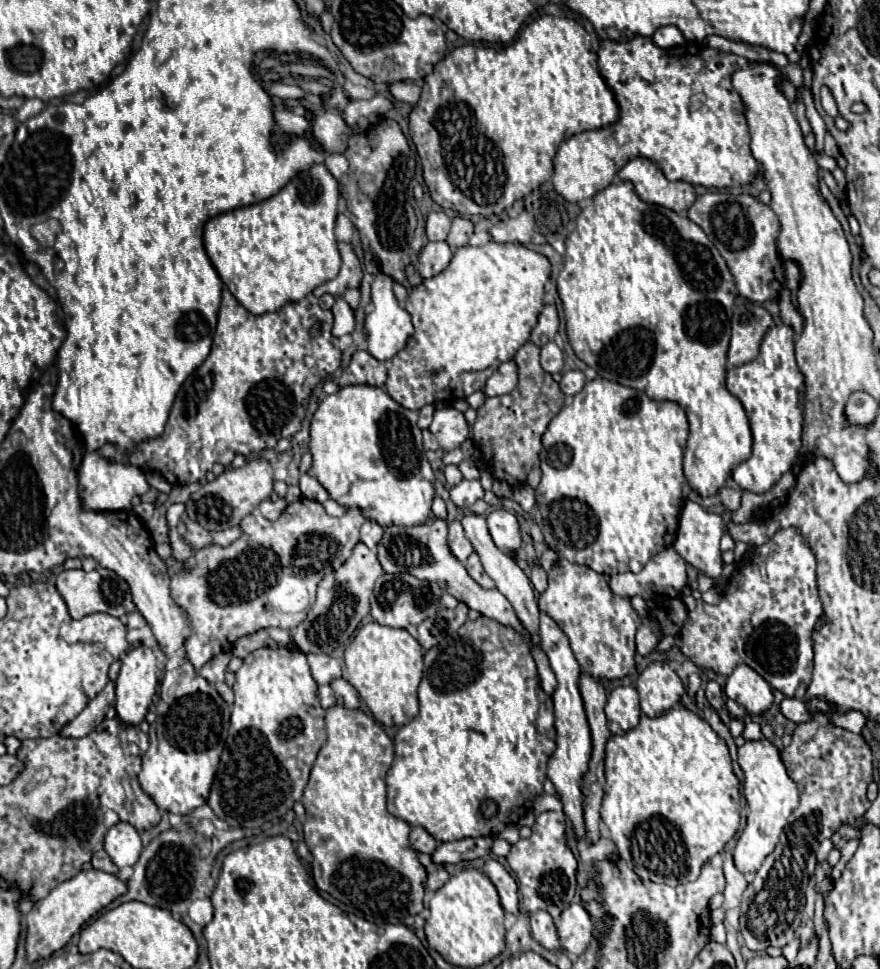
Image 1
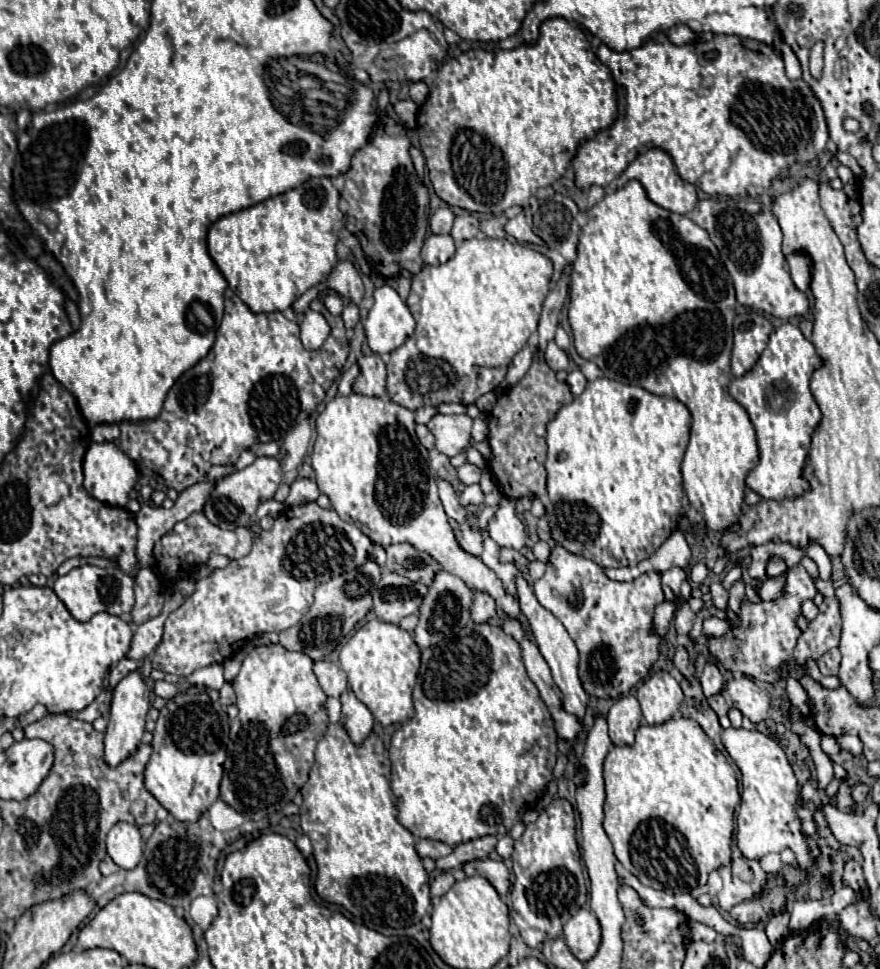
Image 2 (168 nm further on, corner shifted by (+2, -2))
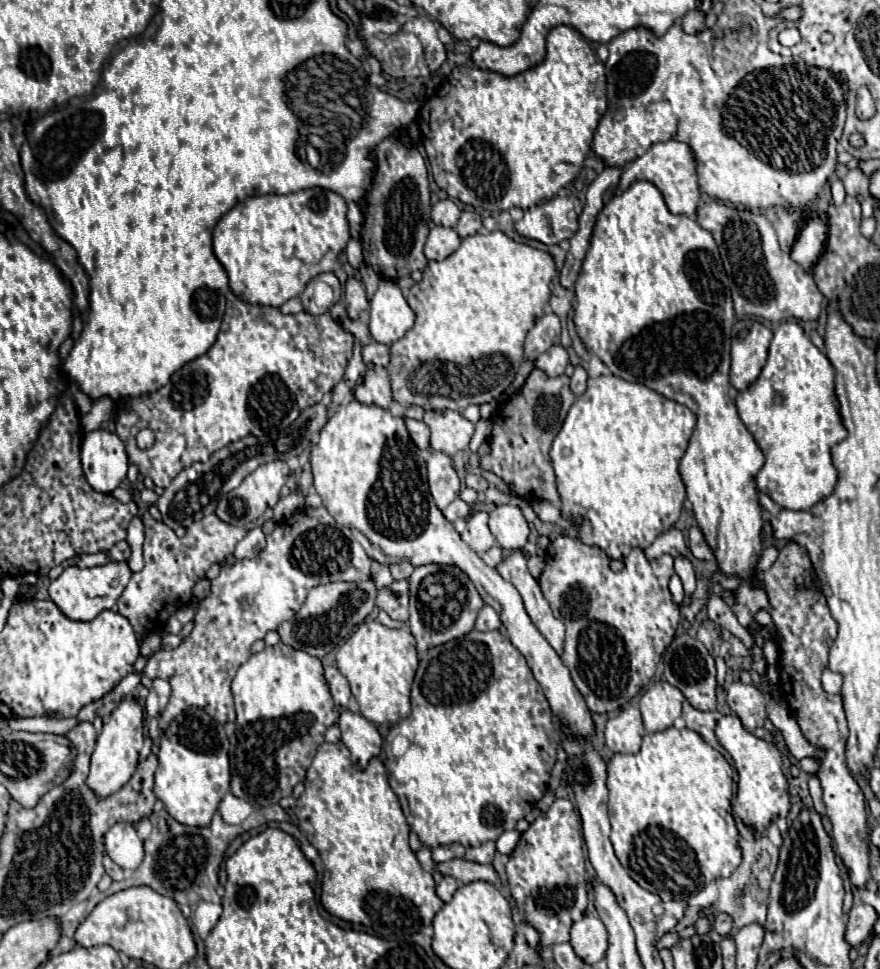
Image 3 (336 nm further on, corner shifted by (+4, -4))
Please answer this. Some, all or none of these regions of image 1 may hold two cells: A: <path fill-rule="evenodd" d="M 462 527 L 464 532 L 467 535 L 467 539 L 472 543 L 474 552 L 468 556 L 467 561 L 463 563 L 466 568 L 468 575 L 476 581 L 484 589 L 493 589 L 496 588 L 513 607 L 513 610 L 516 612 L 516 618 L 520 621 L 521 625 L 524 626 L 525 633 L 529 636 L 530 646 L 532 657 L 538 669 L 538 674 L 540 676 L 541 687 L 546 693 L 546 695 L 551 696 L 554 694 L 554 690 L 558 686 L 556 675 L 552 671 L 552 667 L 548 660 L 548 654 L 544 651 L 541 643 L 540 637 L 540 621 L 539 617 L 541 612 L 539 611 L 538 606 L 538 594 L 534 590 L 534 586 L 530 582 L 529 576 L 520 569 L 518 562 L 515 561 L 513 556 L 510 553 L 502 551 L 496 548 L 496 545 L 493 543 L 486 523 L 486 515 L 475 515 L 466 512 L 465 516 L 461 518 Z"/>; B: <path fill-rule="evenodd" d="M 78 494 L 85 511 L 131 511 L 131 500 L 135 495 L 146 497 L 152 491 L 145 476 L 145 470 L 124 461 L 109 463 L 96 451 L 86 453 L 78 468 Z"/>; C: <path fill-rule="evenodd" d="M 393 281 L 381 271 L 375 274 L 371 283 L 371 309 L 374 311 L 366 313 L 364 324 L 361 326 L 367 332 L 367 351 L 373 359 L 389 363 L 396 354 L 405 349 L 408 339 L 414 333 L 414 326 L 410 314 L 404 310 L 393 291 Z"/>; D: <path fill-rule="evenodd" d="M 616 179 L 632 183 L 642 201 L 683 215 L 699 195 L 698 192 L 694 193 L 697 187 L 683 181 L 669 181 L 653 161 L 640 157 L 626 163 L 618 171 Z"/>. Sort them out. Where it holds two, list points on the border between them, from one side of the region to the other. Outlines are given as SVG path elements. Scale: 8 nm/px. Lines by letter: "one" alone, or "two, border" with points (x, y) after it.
A: two, border (475, 551), (483, 570), (492, 580), (495, 587)
B: one
C: one
D: one

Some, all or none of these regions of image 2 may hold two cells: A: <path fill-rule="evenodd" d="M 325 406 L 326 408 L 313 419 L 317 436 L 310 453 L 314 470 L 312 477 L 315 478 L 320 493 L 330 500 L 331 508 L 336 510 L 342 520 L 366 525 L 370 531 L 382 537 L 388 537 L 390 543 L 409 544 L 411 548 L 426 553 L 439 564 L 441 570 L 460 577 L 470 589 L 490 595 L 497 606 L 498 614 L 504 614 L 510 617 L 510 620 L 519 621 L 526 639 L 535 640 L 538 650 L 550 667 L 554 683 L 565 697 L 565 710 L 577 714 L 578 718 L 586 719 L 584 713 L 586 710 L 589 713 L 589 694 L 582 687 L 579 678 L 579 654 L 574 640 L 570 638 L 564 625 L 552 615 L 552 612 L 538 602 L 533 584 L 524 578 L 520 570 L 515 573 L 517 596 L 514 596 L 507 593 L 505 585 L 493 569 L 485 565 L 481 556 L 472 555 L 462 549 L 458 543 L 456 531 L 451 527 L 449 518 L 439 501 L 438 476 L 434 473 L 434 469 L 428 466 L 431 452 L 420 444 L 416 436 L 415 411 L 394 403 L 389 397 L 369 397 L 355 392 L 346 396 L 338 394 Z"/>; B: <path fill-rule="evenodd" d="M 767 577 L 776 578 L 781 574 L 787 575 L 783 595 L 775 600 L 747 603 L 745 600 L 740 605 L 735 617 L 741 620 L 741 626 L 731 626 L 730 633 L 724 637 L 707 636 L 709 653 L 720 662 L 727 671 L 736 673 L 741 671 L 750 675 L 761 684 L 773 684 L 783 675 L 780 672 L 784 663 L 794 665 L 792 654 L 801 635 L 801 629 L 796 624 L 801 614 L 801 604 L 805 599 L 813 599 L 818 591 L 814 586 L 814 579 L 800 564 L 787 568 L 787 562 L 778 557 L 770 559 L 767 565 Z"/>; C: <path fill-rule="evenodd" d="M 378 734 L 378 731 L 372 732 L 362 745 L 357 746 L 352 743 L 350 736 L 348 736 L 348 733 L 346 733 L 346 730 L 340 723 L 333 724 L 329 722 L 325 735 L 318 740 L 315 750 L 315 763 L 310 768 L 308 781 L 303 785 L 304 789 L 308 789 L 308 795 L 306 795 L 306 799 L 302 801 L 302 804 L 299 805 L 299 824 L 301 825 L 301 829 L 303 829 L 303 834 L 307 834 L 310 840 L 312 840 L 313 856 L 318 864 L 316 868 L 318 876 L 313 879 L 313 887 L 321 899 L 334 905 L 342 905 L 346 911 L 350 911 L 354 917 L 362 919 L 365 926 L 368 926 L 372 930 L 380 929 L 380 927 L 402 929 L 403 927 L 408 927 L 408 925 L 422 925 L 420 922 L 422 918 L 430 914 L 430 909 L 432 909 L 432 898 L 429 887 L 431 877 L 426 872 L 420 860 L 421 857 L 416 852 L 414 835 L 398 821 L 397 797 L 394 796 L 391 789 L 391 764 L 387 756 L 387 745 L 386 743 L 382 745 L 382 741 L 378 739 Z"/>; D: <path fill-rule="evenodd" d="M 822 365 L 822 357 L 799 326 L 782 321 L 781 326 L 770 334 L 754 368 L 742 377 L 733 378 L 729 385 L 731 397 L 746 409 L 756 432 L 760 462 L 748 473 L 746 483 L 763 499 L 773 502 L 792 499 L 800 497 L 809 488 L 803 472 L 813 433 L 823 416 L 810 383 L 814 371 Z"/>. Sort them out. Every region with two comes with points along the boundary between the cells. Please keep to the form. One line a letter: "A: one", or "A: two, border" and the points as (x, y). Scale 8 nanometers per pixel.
A: two, border (517, 596), (519, 608), (534, 639)
B: one
C: one
D: one

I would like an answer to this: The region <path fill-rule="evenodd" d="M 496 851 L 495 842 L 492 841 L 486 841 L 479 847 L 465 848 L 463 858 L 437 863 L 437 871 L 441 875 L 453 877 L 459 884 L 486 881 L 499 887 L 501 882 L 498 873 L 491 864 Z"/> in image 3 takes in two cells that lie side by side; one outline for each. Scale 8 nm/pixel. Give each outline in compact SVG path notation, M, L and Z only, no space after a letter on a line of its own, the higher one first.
M486 841L486 843L482 843L479 847L465 848L463 858L466 858L466 861L491 864L496 851L495 842Z
M456 858L451 859L451 861L437 863L437 871L441 875L453 877L456 881L459 881L459 884L486 881L499 887L501 883L492 864L466 861L466 858Z

